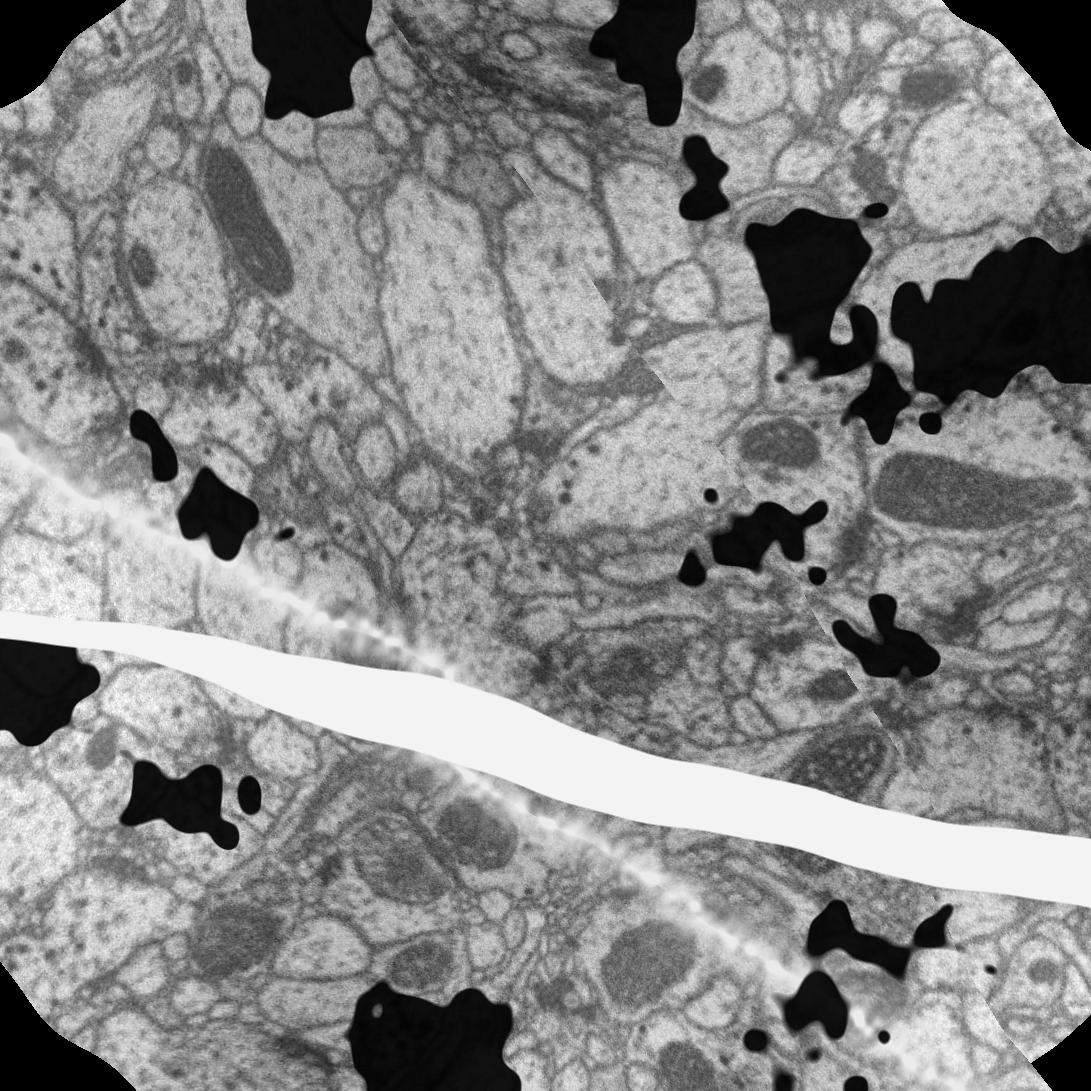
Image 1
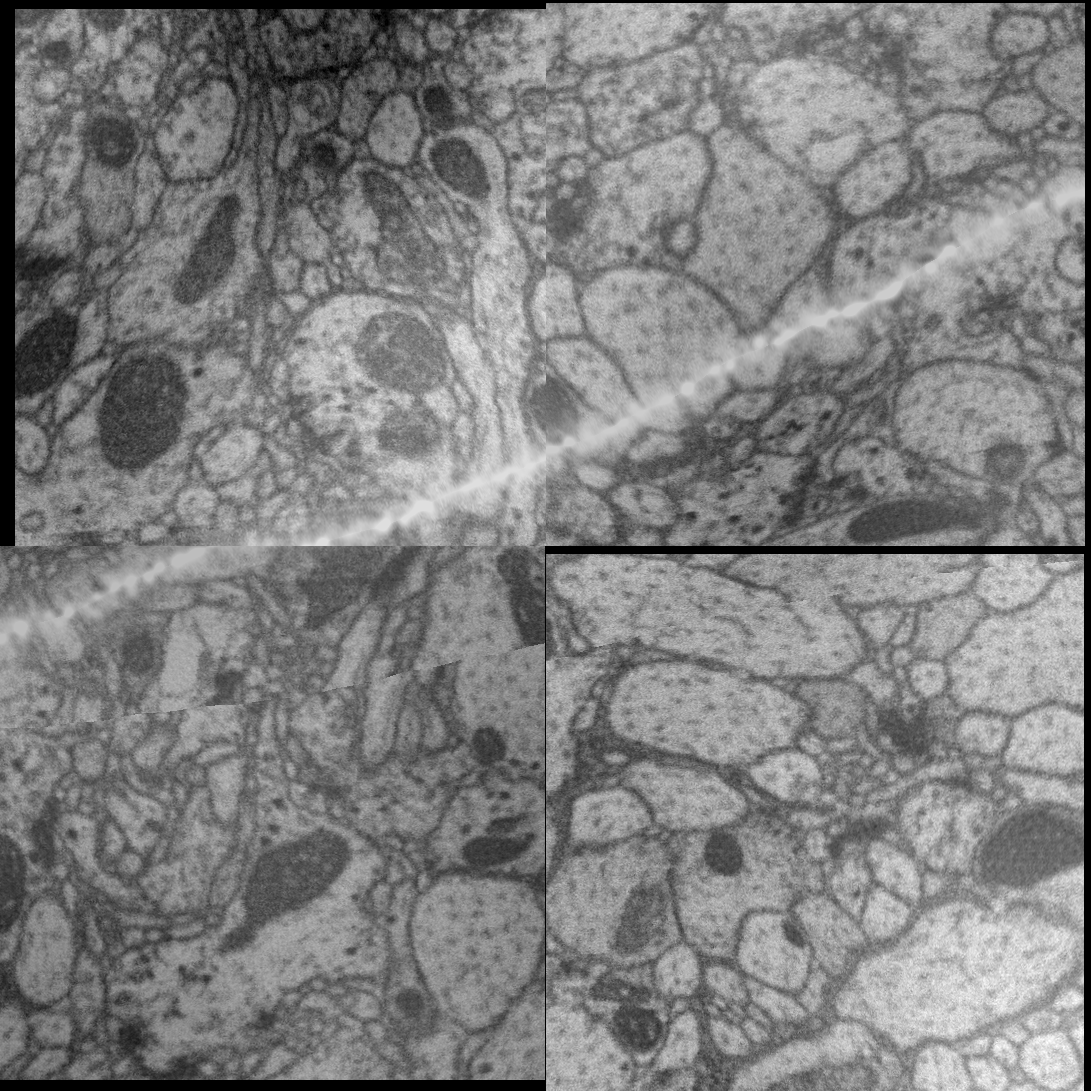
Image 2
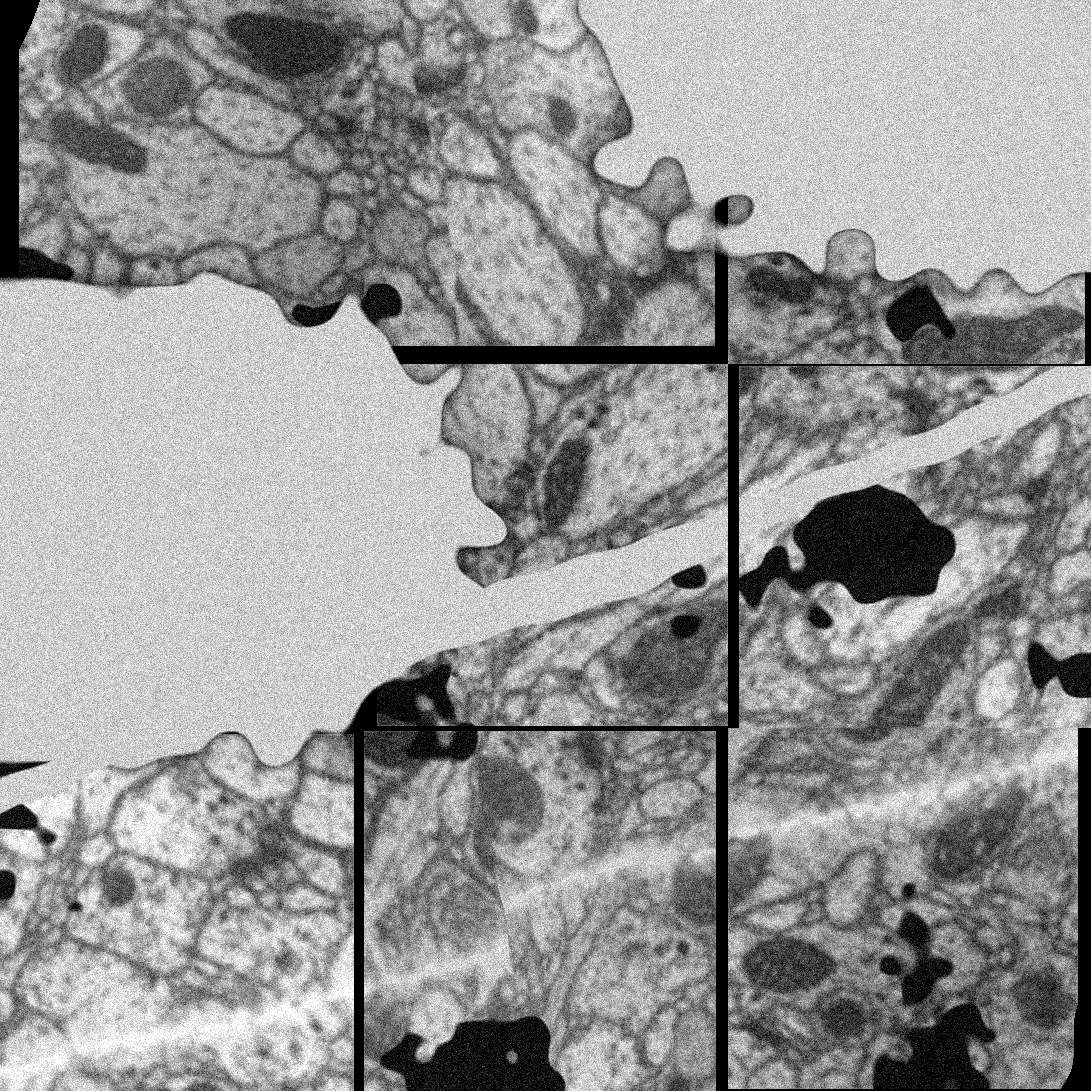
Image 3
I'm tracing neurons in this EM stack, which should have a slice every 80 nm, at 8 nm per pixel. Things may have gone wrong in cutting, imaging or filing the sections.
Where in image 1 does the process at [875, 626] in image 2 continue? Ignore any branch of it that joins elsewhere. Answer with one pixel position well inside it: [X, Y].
[371, 227]

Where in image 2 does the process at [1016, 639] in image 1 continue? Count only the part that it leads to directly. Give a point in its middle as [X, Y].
[145, 756]

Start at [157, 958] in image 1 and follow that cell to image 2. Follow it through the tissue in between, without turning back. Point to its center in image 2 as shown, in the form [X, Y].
[439, 37]

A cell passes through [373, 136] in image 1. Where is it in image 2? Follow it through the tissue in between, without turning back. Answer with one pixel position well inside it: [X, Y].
[941, 623]

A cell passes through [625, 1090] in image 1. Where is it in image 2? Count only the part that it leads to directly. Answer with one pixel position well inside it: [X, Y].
[112, 149]

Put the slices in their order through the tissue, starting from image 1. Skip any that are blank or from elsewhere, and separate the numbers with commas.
1, 3, 2

